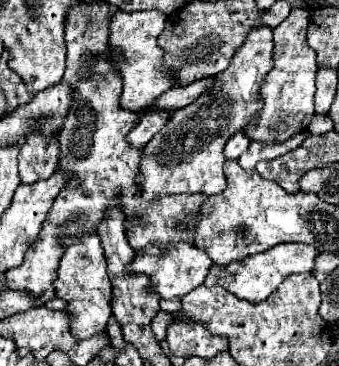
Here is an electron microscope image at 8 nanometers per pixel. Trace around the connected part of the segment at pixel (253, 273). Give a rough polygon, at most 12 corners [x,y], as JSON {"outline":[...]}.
{"outline":[[276,245],[212,265],[204,287],[260,303],[294,273],[314,267],[318,249]]}

